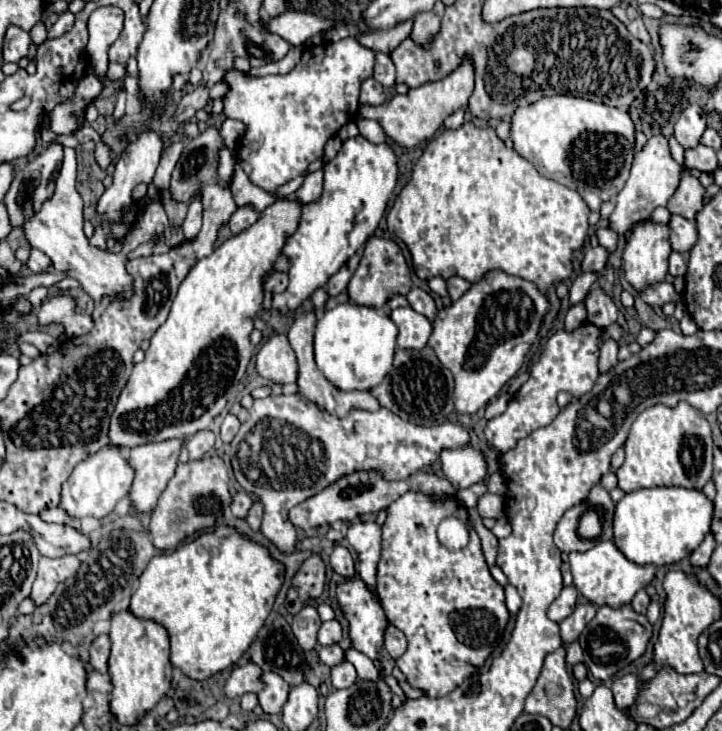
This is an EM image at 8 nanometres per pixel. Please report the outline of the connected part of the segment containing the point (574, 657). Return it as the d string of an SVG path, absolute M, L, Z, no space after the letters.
M577 640L571 642L569 646L565 646L565 650L567 650L567 662L569 662L571 666L583 660L583 650L581 650L581 646L579 646Z

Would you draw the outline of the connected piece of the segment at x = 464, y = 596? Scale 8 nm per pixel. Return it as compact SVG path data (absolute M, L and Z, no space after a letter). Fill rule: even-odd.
M407 492L399 500L395 500L387 508L387 512L389 516L383 524L383 552L377 568L375 586L389 624L399 628L409 642L409 648L397 660L397 666L407 676L407 682L411 686L425 690L427 696L431 698L445 696L461 684L463 664L471 664L479 668L487 660L487 656L493 652L495 642L509 620L509 610L505 606L505 592L503 592L503 586L499 586L493 580L485 564L485 558L481 554L479 536L469 522L467 508L455 496L441 498L437 494ZM445 516L455 516L469 524L471 540L467 548L453 552L453 550L445 550L439 544L437 526Z

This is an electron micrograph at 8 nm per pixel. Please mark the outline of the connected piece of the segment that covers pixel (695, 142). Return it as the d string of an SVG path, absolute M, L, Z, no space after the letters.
M691 104L683 110L675 124L675 138L685 148L697 148L701 144L701 136L705 132L705 112L699 104Z

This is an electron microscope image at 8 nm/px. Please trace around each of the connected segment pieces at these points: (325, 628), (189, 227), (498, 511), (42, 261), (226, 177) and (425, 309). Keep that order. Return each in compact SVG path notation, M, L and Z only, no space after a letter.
M337 620L323 622L317 640L319 640L319 646L331 646L331 644L337 644L337 642L341 640L341 624L339 624Z
M193 200L189 204L189 212L185 216L185 222L183 222L183 234L185 234L185 240L193 239L199 232L202 224L203 207L201 202Z
M491 492L483 494L479 498L479 504L476 508L482 518L497 520L497 518L505 516L505 502L503 502L503 496L499 496L499 494L491 494Z
M33 248L33 250L31 250L31 256L29 256L27 266L29 266L29 270L31 270L33 274L39 274L39 272L49 270L51 260L49 260L41 250L35 250L35 248Z
M225 148L221 150L219 154L219 184L221 186L227 186L229 180L231 180L231 172L233 172L233 164L235 164L235 158L233 158L233 150Z
M411 288L409 294L407 294L407 300L409 300L409 306L411 306L415 312L427 316L429 320L435 318L435 312L437 312L435 302L433 302L433 298L431 298L427 292L423 292L421 288Z

